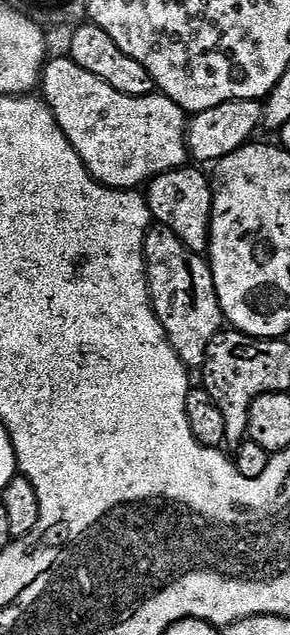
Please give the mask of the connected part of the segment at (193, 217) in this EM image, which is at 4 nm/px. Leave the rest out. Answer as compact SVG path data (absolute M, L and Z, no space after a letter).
M195 166L174 168L155 177L146 185L147 206L155 224L164 224L189 250L206 253L211 246L211 211L213 210L212 181L208 173Z

